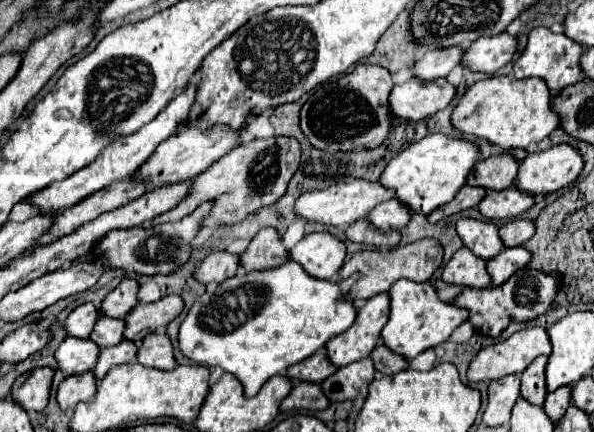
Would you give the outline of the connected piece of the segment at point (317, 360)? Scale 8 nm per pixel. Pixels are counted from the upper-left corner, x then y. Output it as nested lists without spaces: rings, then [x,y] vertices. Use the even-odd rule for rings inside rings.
[[[325,349],[317,351],[315,355],[291,365],[287,369],[287,377],[291,377],[293,381],[311,381],[311,383],[321,383],[323,379],[327,379],[329,375],[333,375],[339,367],[331,363],[329,355]]]

